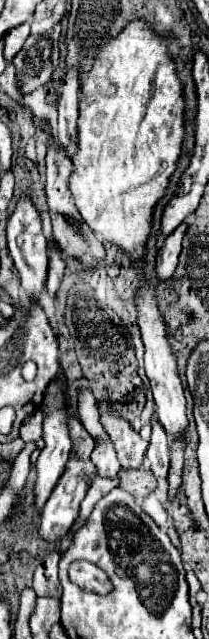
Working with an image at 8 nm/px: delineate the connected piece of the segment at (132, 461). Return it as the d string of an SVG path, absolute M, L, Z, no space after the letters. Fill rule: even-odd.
M107 401L97 403L101 409L101 421L105 425L105 431L109 433L117 457L121 461L123 469L137 469L143 461L143 451L147 449L147 441L141 439L139 433L133 431L133 427L121 419L119 415L111 413L111 405Z

